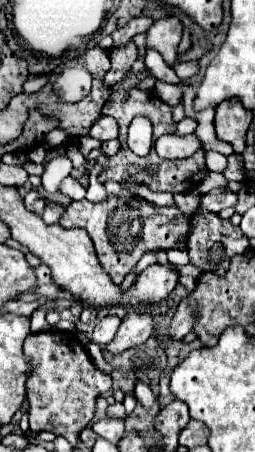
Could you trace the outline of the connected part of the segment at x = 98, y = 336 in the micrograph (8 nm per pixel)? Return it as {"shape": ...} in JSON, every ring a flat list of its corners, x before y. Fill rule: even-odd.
{"shape":[[105,316,105,318,99,320,99,324,95,326,95,330,93,330,91,336,79,334,79,340,81,340,81,344,85,344,85,346,87,346,89,342,109,344,109,342,115,338,115,334,117,334,119,324,121,324,121,318,119,318,119,316]]}

